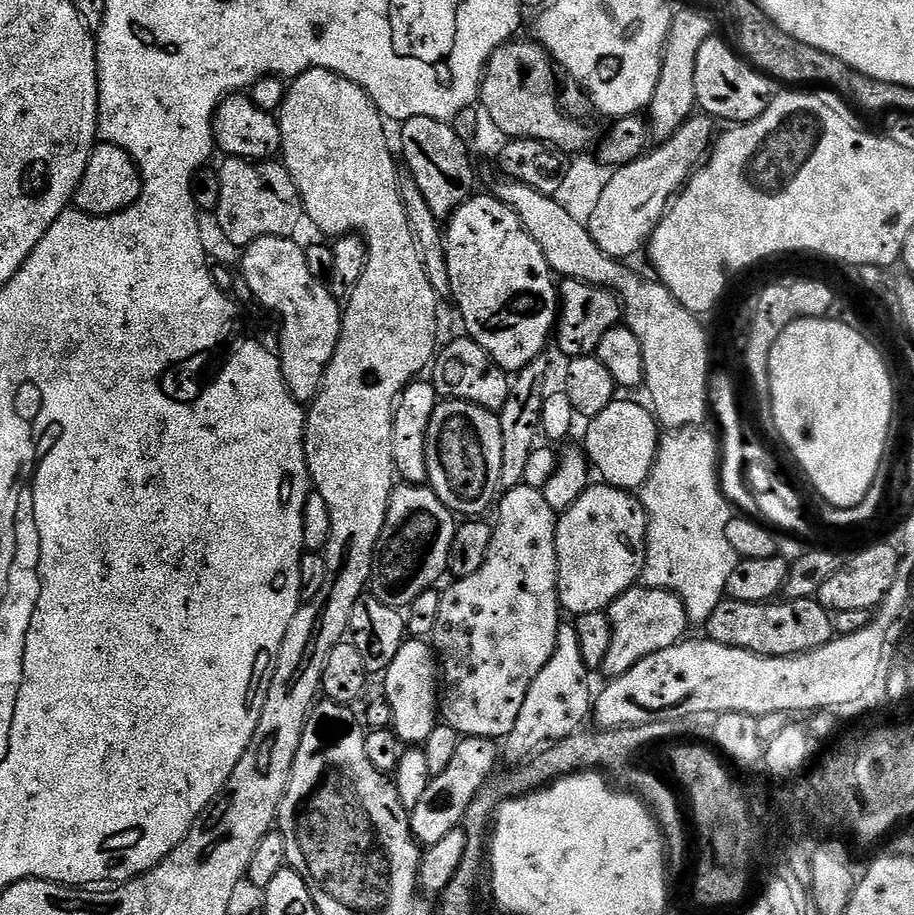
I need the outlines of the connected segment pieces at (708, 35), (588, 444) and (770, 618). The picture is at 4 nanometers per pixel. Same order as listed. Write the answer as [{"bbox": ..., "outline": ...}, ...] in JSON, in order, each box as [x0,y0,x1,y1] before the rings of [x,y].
[{"bbox":[648,8,713,142],"outline":[[[676,8],[672,13],[672,25],[664,43],[663,66],[659,74],[654,98],[648,107],[648,121],[651,137],[658,142],[668,140],[693,115],[696,103],[694,71],[698,52],[707,40],[713,39],[712,20],[695,12],[692,8]]]},{"bbox":[582,398,662,490],"outline":[[[617,398],[610,406],[606,406],[606,410],[602,410],[602,414],[587,421],[588,433],[584,436],[582,448],[591,467],[600,471],[599,479],[603,483],[625,490],[644,487],[656,461],[656,451],[662,435],[655,415],[645,405],[644,408],[632,400]]]},{"bbox":[706,598,837,656],"outline":[[[731,598],[721,600],[719,606],[710,614],[706,625],[707,639],[717,640],[722,646],[741,648],[759,656],[797,656],[803,652],[814,650],[818,646],[826,646],[837,635],[837,630],[832,624],[833,613],[820,605],[819,599],[790,600],[781,599],[779,602],[765,602],[751,604],[738,602]]]}]

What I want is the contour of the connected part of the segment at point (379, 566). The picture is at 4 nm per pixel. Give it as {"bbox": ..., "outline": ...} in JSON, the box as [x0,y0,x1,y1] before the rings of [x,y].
{"bbox":[370,483,457,610],"outline":[[[397,483],[390,494],[386,522],[382,526],[382,534],[378,538],[376,553],[372,559],[370,594],[386,606],[406,610],[412,605],[414,598],[418,598],[418,594],[422,594],[427,588],[437,587],[441,583],[440,575],[448,572],[450,546],[454,542],[457,527],[457,517],[452,509],[447,508],[440,501],[432,487],[423,484]]]}

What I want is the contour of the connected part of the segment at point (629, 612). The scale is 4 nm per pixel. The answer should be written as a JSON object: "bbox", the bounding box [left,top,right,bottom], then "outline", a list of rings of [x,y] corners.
{"bbox":[602,586,689,678],"outline":[[[637,586],[626,590],[626,594],[618,597],[606,609],[608,621],[612,627],[610,634],[610,651],[606,654],[602,672],[608,678],[626,674],[631,667],[642,662],[650,654],[658,654],[658,650],[666,650],[679,644],[689,631],[688,615],[680,597],[666,590]]]}

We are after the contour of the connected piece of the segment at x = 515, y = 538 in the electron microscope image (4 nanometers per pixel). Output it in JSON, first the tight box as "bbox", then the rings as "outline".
{"bbox":[430,484,562,742],"outline":[[[519,484],[516,488],[509,488],[499,497],[498,508],[500,513],[494,519],[492,529],[492,541],[490,550],[486,554],[486,562],[470,578],[462,578],[452,582],[452,585],[442,592],[442,606],[438,609],[438,626],[434,626],[430,637],[430,643],[438,657],[439,667],[442,669],[442,720],[443,723],[454,726],[461,737],[477,736],[497,742],[503,741],[514,730],[514,722],[518,713],[522,710],[522,702],[526,702],[526,690],[538,678],[542,666],[550,662],[550,654],[554,654],[554,646],[558,638],[558,630],[562,623],[562,609],[560,606],[560,595],[556,593],[556,521],[558,513],[546,502],[543,491],[539,488],[531,488],[525,484]]]}

